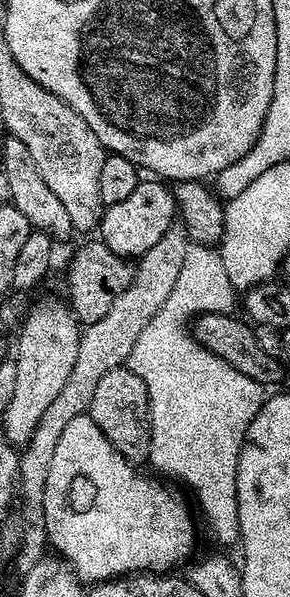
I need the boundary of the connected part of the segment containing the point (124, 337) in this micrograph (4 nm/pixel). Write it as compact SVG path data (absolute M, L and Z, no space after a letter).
M174 224L135 263L130 288L114 300L110 312L102 316L94 324L84 326L78 344L78 360L74 360L74 372L70 372L70 380L58 392L54 404L46 408L42 420L38 420L38 428L30 436L28 442L23 443L20 450L20 480L18 483L18 498L24 507L20 510L20 518L24 523L20 526L20 567L21 571L29 570L34 563L44 557L46 553L46 535L44 532L44 493L46 492L46 472L50 472L50 460L54 460L54 448L58 445L58 436L74 420L74 416L88 413L90 400L94 400L94 391L97 390L102 376L114 368L125 365L130 356L130 348L134 348L134 340L138 340L142 328L158 316L158 308L170 300L170 292L178 281L178 271L182 268L182 260L186 260L186 252L190 239L183 225Z

